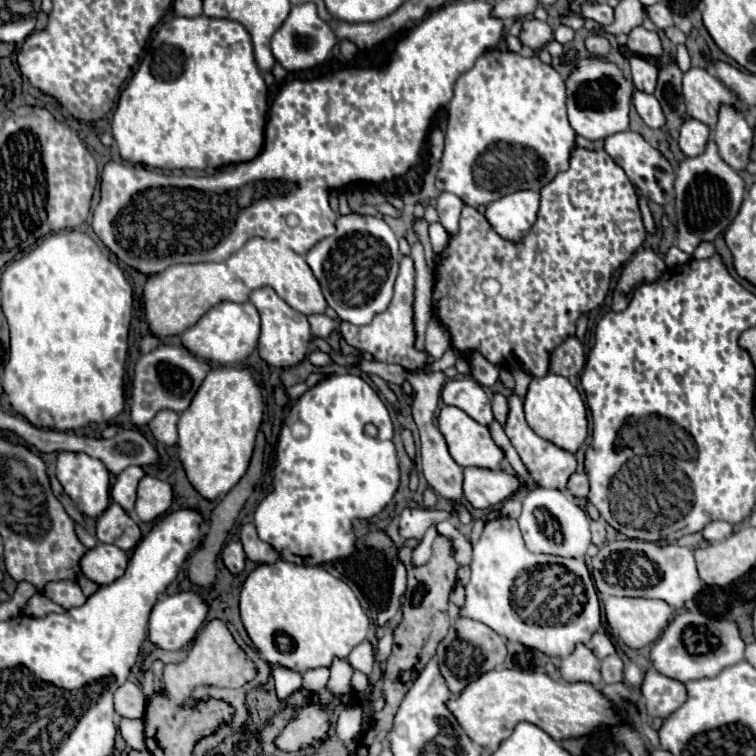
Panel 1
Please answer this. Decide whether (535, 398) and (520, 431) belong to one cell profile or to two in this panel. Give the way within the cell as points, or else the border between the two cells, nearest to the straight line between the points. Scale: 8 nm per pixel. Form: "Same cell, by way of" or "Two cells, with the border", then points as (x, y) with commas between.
Two cells, with the border (523, 397), (524, 414), (528, 426), (544, 440), (552, 442), (552, 444), (562, 448), (562, 450), (574, 453)

